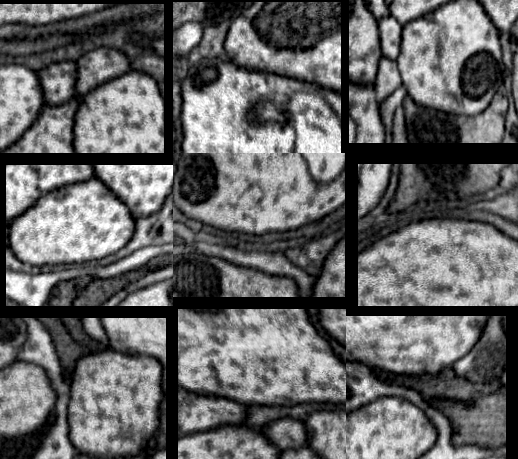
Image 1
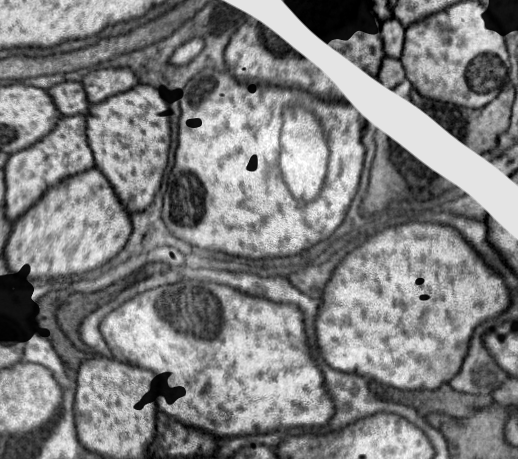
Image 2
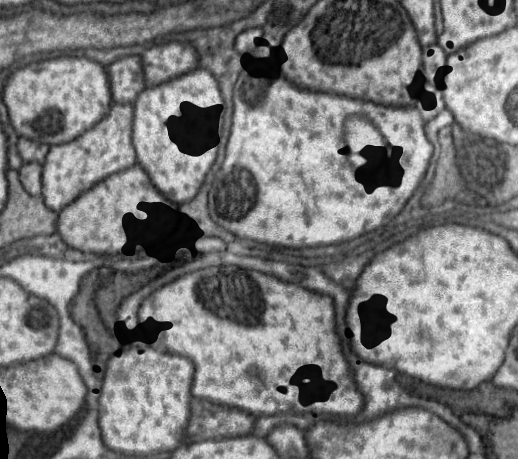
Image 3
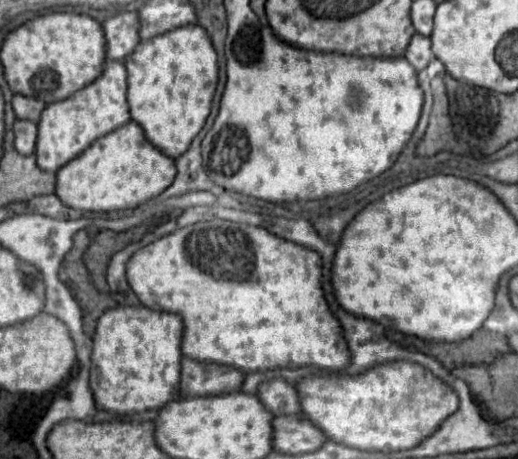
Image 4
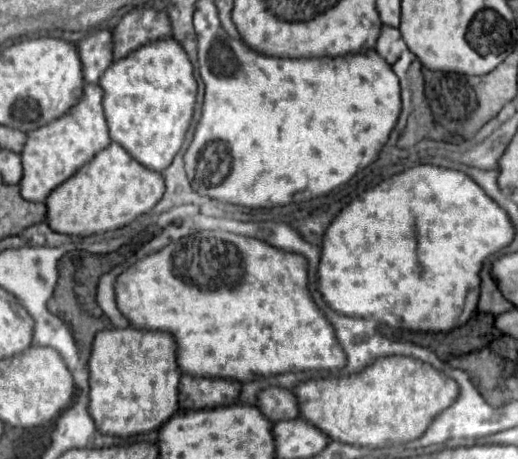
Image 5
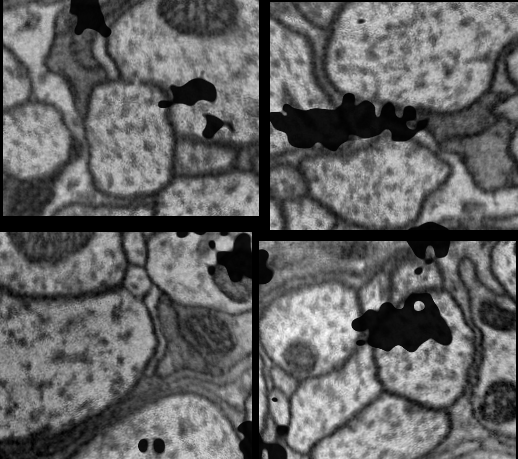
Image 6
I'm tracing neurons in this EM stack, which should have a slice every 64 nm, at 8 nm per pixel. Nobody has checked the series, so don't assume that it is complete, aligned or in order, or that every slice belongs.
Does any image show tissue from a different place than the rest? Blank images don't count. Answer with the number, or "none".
none

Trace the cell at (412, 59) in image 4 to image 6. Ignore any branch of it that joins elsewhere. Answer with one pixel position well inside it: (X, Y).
(138, 282)

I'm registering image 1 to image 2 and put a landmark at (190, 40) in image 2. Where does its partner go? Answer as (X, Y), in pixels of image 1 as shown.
(191, 25)

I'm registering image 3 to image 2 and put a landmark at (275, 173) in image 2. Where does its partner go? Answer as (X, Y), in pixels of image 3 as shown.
(335, 163)

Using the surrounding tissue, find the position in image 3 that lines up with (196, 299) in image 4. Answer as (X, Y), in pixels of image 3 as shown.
(202, 343)

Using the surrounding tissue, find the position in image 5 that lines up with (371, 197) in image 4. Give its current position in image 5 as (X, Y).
(356, 193)

